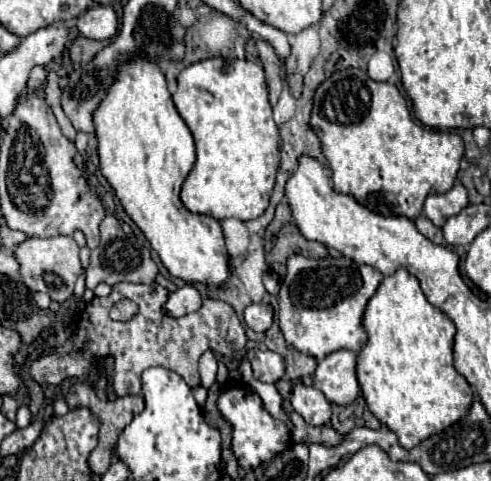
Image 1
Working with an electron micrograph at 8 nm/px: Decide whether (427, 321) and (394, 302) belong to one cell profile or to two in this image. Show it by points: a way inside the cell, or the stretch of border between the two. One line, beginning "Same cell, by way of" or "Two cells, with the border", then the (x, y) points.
Same cell, by way of (411, 311)

